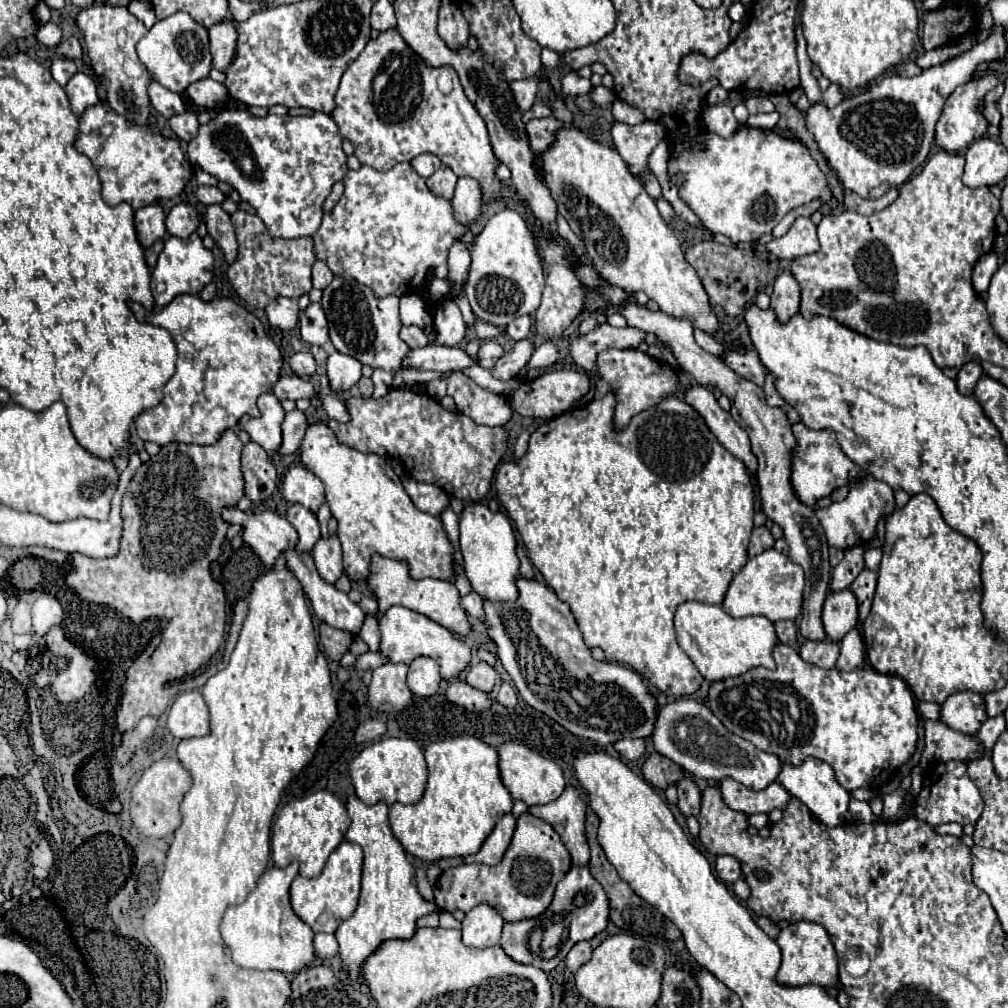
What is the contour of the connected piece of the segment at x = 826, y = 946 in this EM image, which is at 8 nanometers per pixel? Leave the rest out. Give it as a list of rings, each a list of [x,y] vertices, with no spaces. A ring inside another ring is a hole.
[[[810,921],[790,923],[786,929],[778,933],[776,943],[780,945],[780,951],[782,951],[782,965],[778,969],[776,983],[788,985],[788,987],[800,987],[800,985],[820,985],[824,989],[842,987],[838,979],[838,957],[824,927]]]

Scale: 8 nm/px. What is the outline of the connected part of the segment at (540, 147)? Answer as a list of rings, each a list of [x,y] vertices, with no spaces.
[[[554,117],[528,121],[526,123],[526,135],[530,141],[530,149],[534,153],[544,153],[552,145],[556,129],[560,129],[560,121],[556,121]]]

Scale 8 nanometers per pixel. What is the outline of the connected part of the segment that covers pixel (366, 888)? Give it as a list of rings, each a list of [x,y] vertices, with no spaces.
[[[354,793],[346,799],[346,809],[352,819],[350,829],[344,839],[350,843],[358,843],[364,851],[362,865],[362,891],[360,901],[350,919],[346,919],[338,931],[336,939],[340,945],[340,961],[350,979],[362,981],[362,961],[376,951],[376,947],[384,939],[408,939],[416,933],[416,921],[432,911],[438,911],[436,903],[424,901],[416,887],[416,871],[408,861],[406,851],[400,847],[396,837],[392,835],[388,823],[388,805],[378,801],[376,805],[364,805]]]

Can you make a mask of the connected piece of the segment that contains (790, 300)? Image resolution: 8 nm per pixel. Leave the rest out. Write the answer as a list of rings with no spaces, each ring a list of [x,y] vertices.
[[[784,271],[776,277],[774,293],[770,301],[770,309],[776,313],[776,319],[780,323],[788,323],[800,307],[800,285],[796,279],[792,279],[790,271]]]

